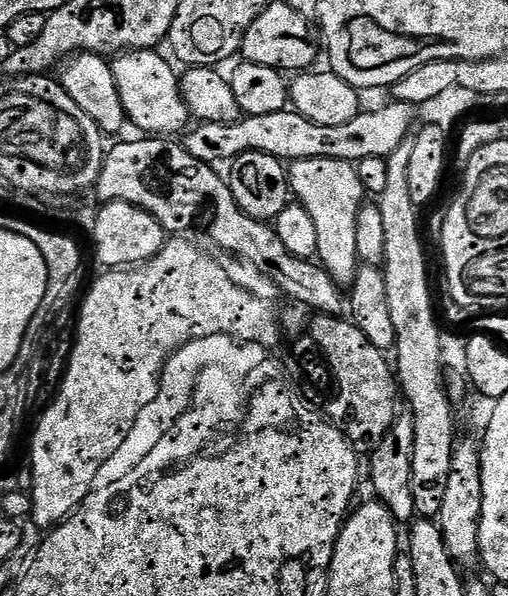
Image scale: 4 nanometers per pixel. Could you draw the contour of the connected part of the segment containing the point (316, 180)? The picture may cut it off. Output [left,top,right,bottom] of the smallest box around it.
[289,160,367,286]

